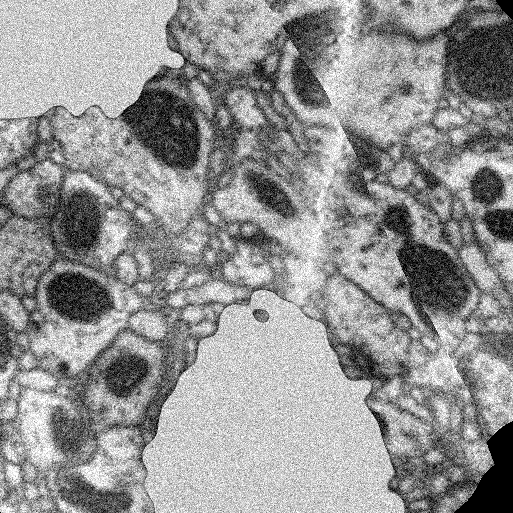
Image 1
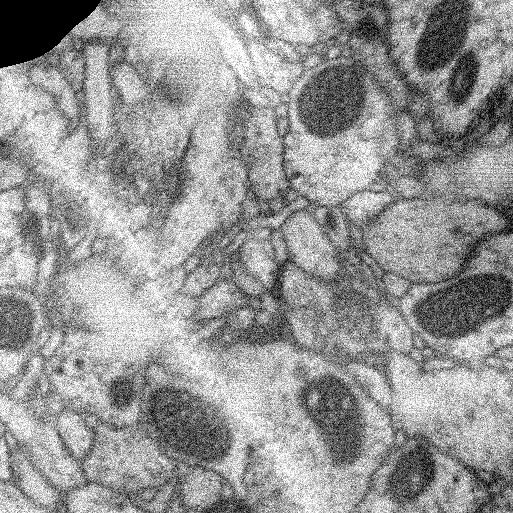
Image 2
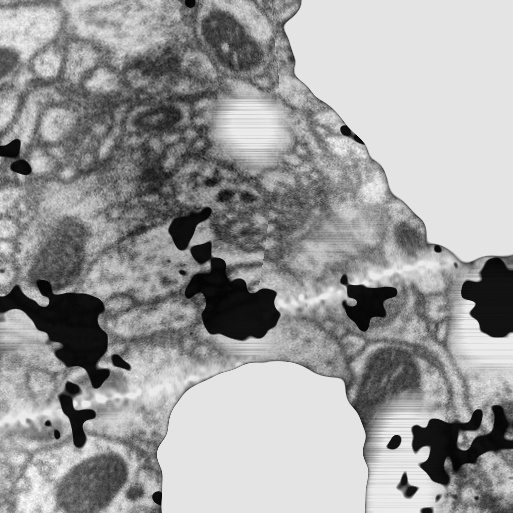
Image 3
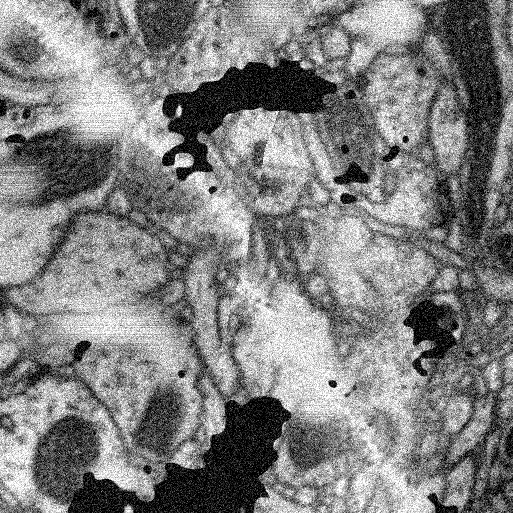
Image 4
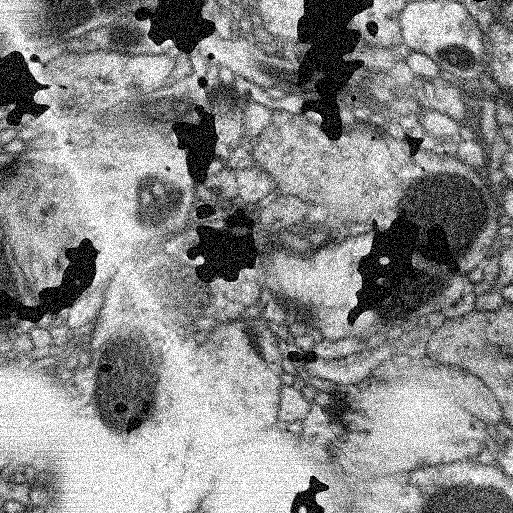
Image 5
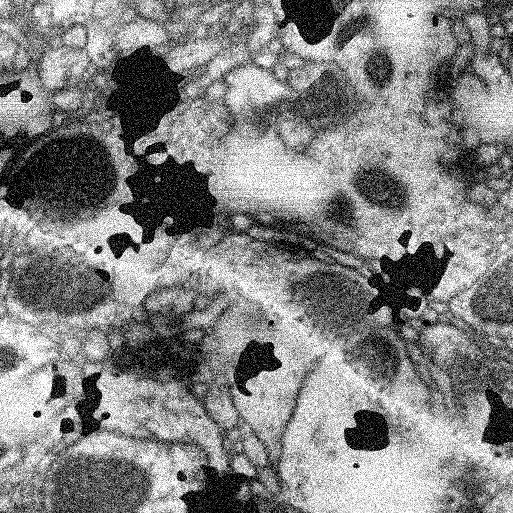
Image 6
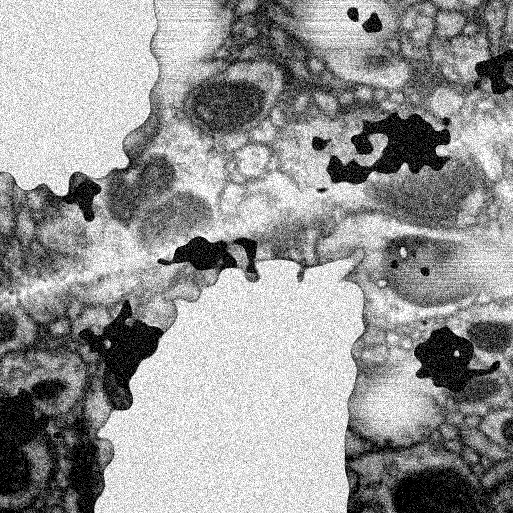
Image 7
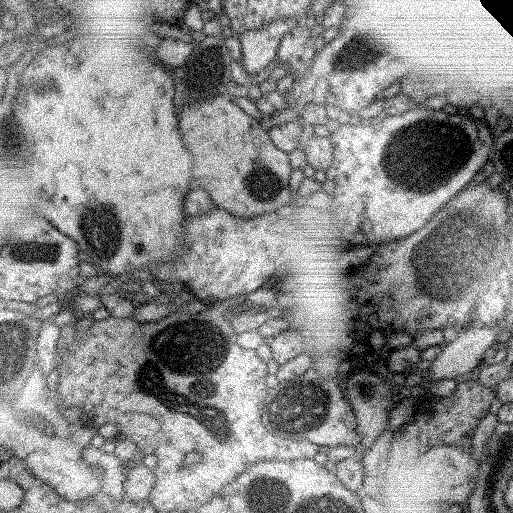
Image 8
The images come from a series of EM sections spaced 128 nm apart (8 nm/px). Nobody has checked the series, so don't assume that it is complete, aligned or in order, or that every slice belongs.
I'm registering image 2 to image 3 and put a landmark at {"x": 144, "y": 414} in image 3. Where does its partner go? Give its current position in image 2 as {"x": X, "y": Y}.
{"x": 373, "y": 122}

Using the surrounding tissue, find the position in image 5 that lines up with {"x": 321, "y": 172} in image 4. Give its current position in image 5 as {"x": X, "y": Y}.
{"x": 159, "y": 149}

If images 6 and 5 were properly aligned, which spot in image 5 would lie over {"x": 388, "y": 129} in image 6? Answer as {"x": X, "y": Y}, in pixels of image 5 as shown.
{"x": 119, "y": 127}

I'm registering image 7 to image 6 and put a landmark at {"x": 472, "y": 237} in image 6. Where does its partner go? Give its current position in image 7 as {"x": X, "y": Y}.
{"x": 61, "y": 250}

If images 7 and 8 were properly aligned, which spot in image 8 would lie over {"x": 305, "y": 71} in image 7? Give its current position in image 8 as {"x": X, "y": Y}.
{"x": 373, "y": 400}

